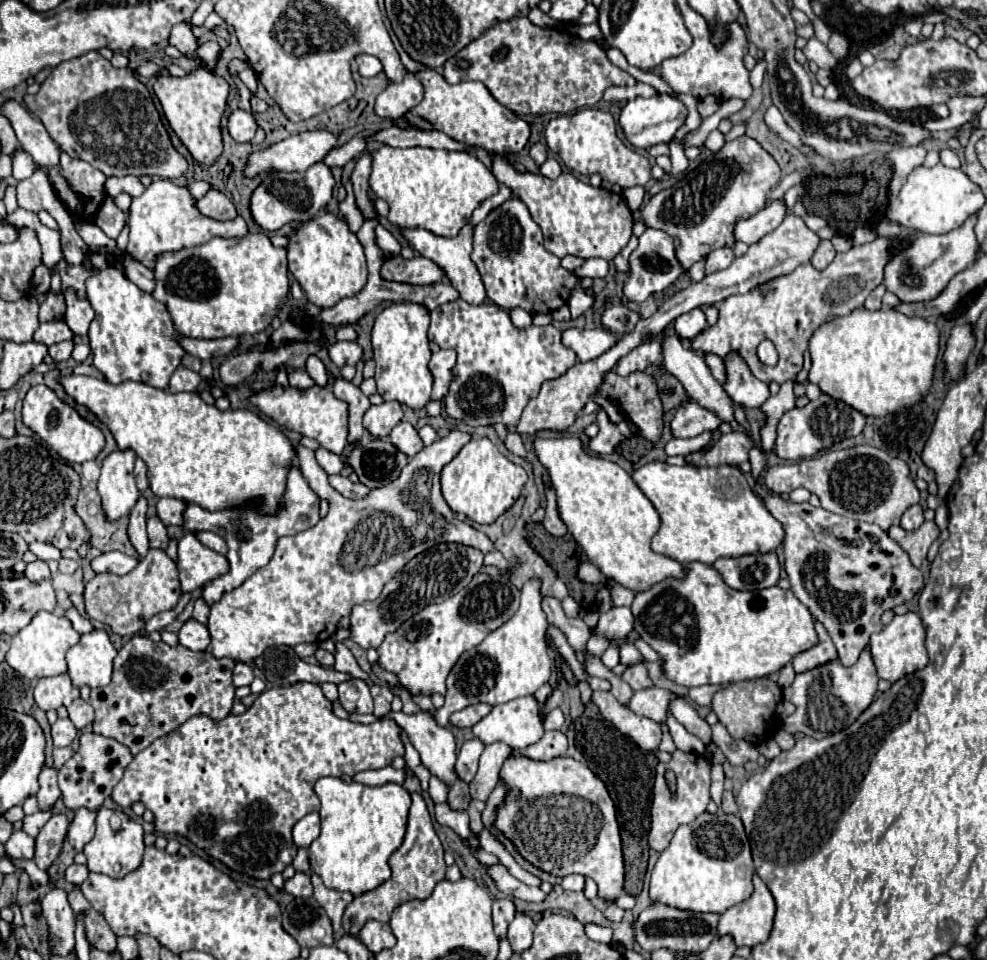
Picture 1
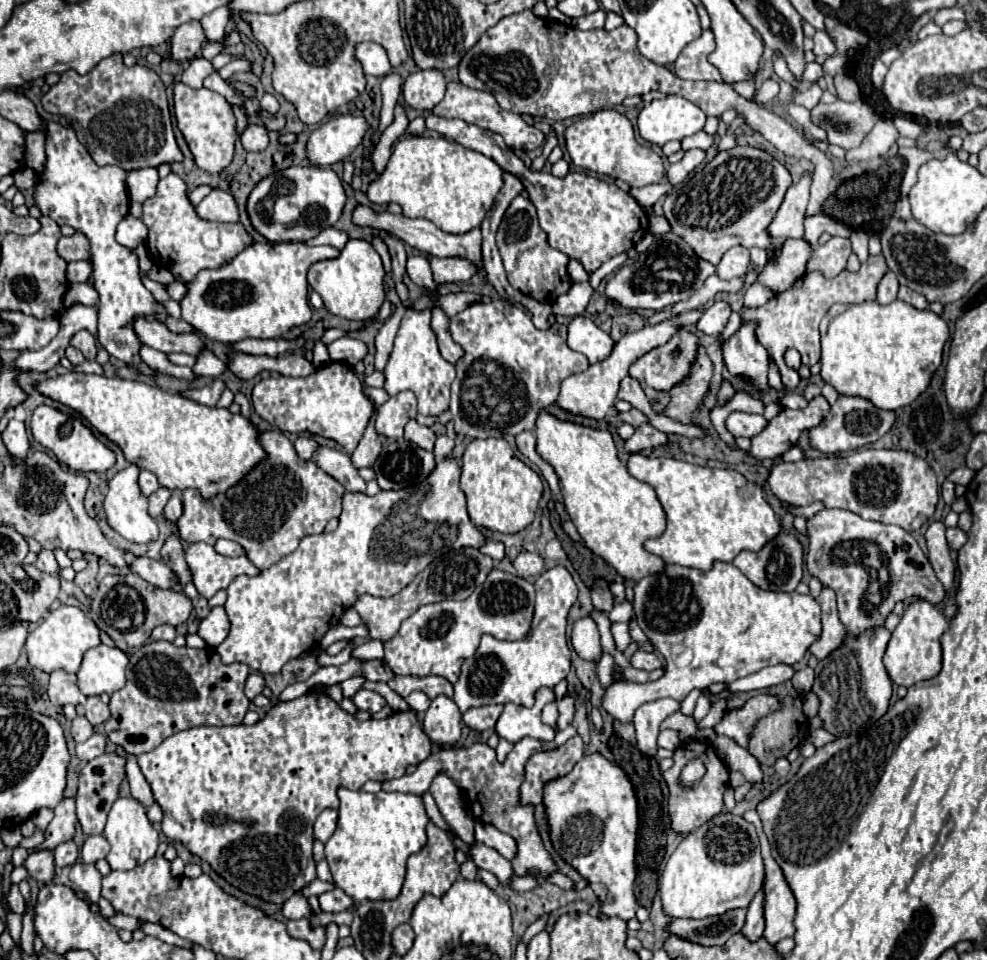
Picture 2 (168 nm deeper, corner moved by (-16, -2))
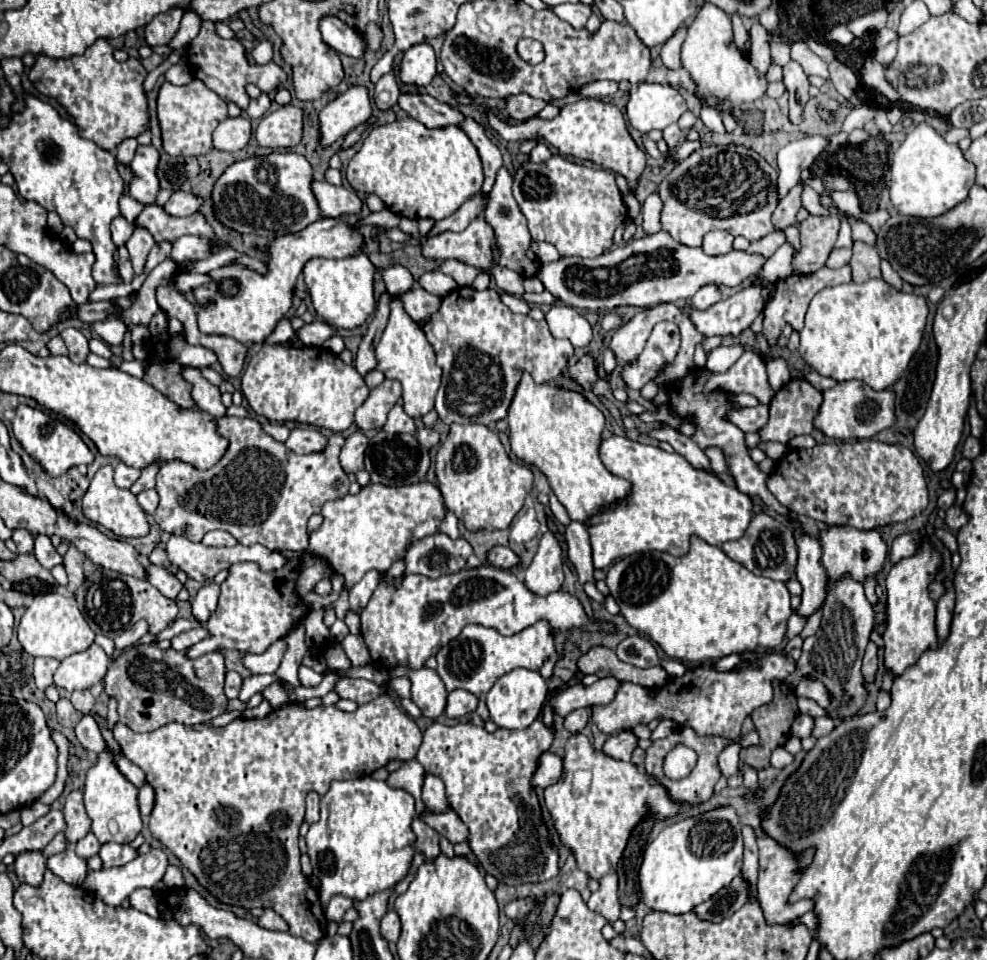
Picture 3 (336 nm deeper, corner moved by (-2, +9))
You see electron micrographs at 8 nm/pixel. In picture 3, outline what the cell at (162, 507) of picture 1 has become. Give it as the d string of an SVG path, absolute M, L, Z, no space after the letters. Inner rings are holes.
M146 489L146 491L138 493L136 499L138 499L138 505L140 505L148 515L152 515L154 509L158 507L158 493L156 493L154 489Z

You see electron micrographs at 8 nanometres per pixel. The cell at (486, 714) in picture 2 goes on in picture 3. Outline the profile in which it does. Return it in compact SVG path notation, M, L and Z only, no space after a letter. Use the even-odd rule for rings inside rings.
M456 689L448 693L448 703L446 703L446 717L450 719L458 719L464 717L466 713L472 713L478 705L478 697L472 695L470 691L464 689Z

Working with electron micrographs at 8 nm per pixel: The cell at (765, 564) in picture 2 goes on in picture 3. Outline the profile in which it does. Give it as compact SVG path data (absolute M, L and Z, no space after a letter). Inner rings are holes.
M758 513L752 517L746 533L736 539L736 541L726 541L722 545L722 551L738 561L740 565L744 565L748 571L752 571L754 575L762 575L762 577L770 577L776 581L788 581L790 577L794 577L796 573L796 541L794 541L794 533L788 525L780 523L778 519L766 515L766 513Z

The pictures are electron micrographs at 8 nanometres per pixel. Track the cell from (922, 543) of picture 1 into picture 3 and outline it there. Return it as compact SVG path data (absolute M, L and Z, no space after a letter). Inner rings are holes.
M952 505L948 511L946 511L946 525L952 529L952 531L956 531L956 529L960 529L962 525L966 525L968 523L968 515L966 515L966 511L964 511L964 507L962 505Z

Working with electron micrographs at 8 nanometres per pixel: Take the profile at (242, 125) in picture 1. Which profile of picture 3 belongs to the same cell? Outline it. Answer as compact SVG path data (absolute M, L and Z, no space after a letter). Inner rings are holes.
M244 117L224 119L212 133L214 149L218 151L240 151L250 139L250 121Z

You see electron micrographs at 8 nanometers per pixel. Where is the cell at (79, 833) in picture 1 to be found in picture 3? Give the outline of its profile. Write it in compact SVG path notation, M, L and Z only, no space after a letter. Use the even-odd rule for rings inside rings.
M88 833L84 839L80 839L76 843L76 853L82 857L82 859L90 859L92 855L96 855L100 851L100 843L98 839L94 837L94 833Z

